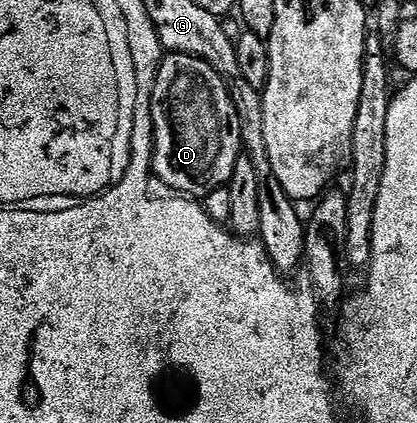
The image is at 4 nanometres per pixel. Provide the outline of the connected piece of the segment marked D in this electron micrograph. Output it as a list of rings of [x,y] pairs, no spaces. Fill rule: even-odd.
[[[167,54],[158,65],[151,93],[151,117],[154,126],[154,154],[152,171],[167,187],[167,192],[177,193],[182,197],[205,200],[208,193],[227,186],[236,169],[238,156],[243,154],[242,130],[236,105],[230,96],[226,81],[204,61],[191,55]]]

